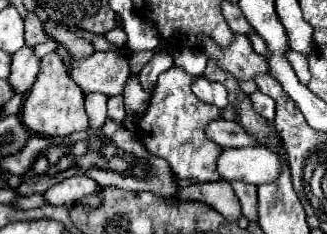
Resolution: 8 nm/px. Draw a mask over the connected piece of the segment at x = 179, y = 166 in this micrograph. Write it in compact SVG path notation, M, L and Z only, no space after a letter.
M177 66L165 70L157 78L157 84L151 92L149 108L137 120L137 136L149 154L161 156L169 164L175 180L217 182L223 180L217 172L217 156L223 152L223 148L205 136L205 128L209 122L221 118L221 110L197 100L191 90L193 80L195 76Z

